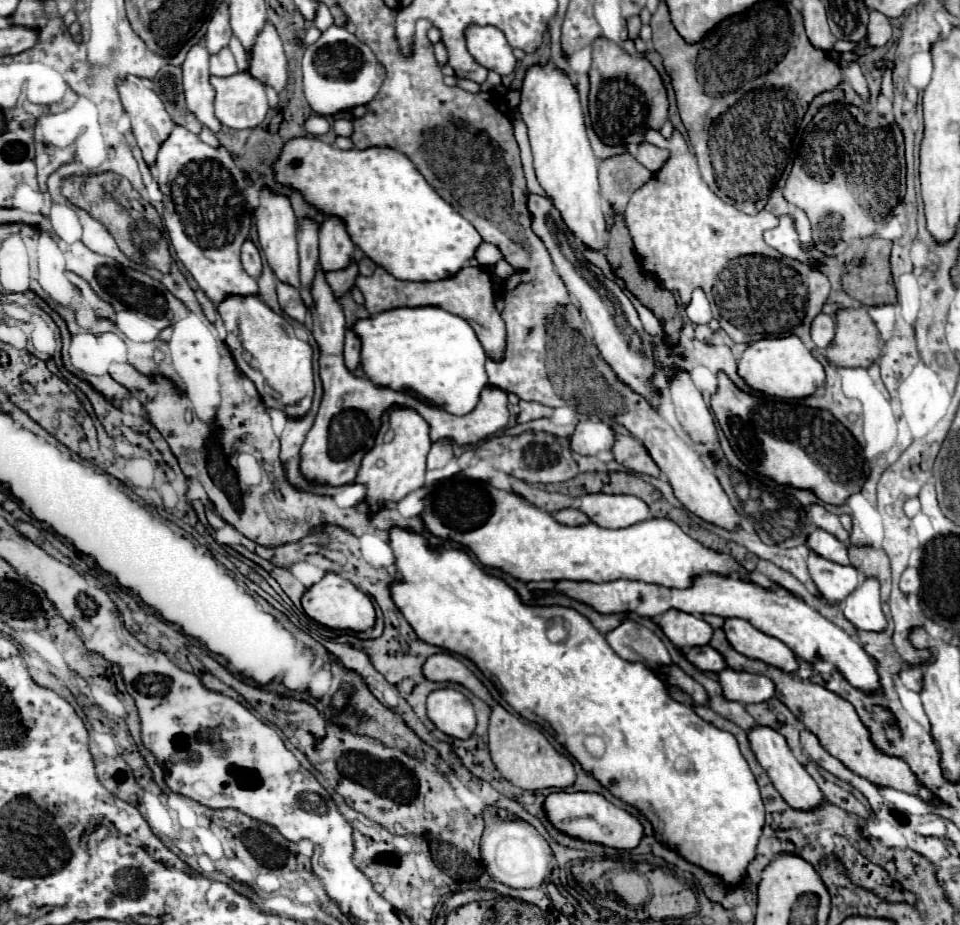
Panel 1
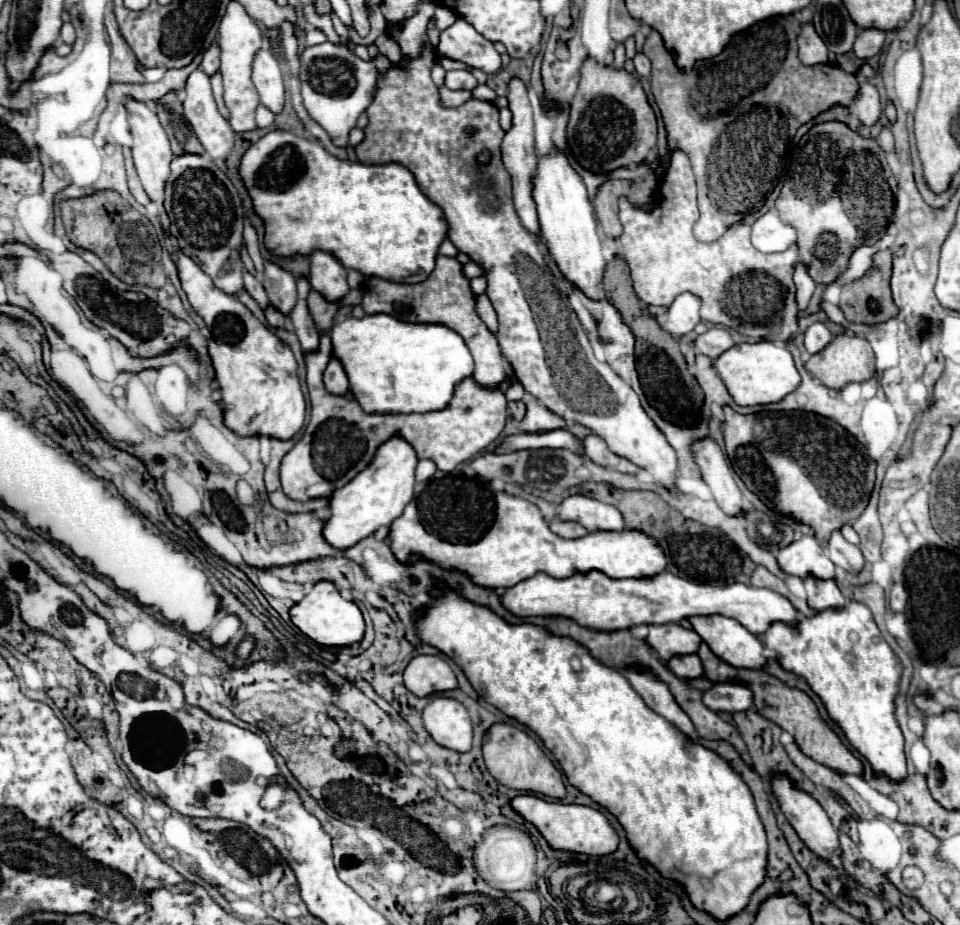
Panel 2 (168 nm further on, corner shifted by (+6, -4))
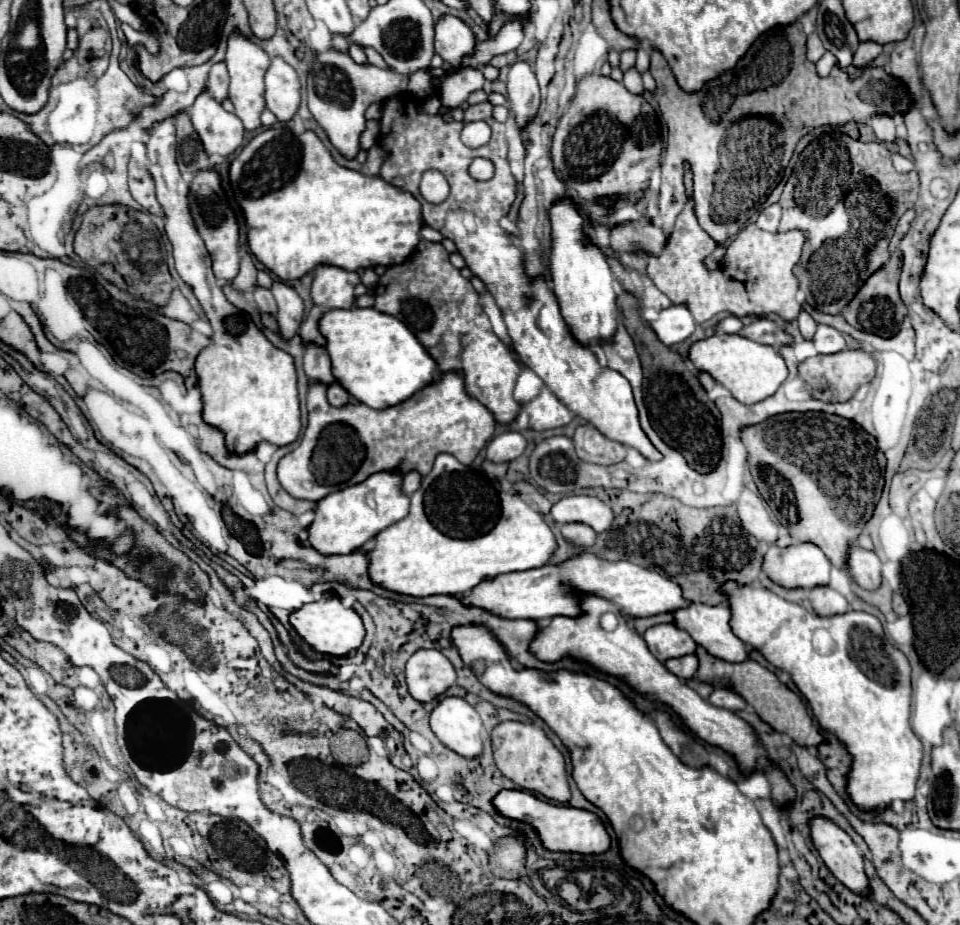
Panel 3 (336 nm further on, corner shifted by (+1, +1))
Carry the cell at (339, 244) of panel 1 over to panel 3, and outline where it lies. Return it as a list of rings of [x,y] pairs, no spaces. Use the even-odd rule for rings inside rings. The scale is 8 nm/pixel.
[[[318,266],[314,270],[312,300],[324,310],[352,308],[356,284],[360,284],[356,272],[346,272],[336,266]]]

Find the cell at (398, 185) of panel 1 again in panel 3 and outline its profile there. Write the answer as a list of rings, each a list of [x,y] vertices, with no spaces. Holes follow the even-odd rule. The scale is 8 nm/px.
[[[284,124],[260,132],[232,160],[228,176],[248,228],[246,240],[250,252],[282,282],[302,278],[320,264],[338,266],[348,272],[374,268],[378,264],[402,264],[420,240],[420,228],[424,226],[420,202],[408,192],[386,184],[382,178],[338,166],[314,132],[292,134]]]

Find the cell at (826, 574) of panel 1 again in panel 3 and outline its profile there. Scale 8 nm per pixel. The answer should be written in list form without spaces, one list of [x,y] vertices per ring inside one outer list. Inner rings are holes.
[[[818,586],[808,592],[808,598],[812,602],[812,608],[818,616],[836,616],[848,612],[848,602],[842,594],[828,586]]]

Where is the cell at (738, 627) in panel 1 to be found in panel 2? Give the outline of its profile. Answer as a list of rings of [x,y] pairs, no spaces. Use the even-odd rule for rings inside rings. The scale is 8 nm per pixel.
[[[723,615],[691,617],[689,621],[713,653],[729,665],[741,669],[763,669],[767,665],[767,659],[763,657],[763,643],[739,621]]]

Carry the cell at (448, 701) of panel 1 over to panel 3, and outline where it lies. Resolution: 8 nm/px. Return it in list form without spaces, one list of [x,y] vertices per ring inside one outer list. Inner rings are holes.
[[[444,698],[430,714],[430,728],[438,740],[464,758],[482,754],[482,720],[464,698]]]

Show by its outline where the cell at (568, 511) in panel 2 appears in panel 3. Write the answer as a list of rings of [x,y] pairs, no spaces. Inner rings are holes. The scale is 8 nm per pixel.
[[[566,496],[552,506],[550,514],[556,524],[582,522],[596,532],[604,532],[614,522],[614,512],[610,506],[592,496]]]

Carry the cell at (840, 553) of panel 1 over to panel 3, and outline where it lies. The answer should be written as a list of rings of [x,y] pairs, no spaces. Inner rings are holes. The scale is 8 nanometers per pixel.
[[[796,544],[788,548],[770,546],[762,572],[774,584],[784,588],[814,588],[830,582],[832,564],[814,544]]]

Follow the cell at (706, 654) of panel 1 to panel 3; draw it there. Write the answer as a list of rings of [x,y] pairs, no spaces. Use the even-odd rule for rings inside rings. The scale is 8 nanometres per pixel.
[[[688,654],[688,656],[682,656],[682,658],[672,658],[668,662],[664,662],[664,666],[678,678],[682,680],[688,680],[696,674],[698,670],[698,658],[694,654]]]

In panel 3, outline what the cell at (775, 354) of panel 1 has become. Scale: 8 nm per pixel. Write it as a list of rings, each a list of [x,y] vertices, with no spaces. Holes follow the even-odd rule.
[[[712,334],[710,338],[698,340],[690,346],[688,360],[696,370],[708,372],[742,404],[754,404],[772,396],[788,376],[788,368],[774,348],[740,334]]]

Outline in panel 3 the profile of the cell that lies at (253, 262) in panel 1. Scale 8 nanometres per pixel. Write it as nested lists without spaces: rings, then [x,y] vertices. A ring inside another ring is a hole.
[[[256,286],[256,290],[254,290],[254,300],[256,300],[260,312],[266,312],[266,314],[276,316],[276,310],[278,310],[278,308],[276,308],[276,302],[274,302],[274,296],[272,296],[270,290]]]

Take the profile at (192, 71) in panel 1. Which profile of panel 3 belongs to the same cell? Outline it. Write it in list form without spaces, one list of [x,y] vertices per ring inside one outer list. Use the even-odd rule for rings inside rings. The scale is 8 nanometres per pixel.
[[[208,92],[200,94],[188,110],[192,126],[202,140],[208,156],[230,156],[244,142],[244,126],[236,114],[230,114]]]

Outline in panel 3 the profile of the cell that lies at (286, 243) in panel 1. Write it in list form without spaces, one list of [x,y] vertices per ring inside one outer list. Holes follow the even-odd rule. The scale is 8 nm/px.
[[[276,282],[272,284],[272,294],[276,298],[278,304],[278,328],[280,328],[280,336],[284,340],[290,340],[296,336],[302,316],[304,316],[304,304],[300,300],[300,296],[294,292],[294,288]]]

